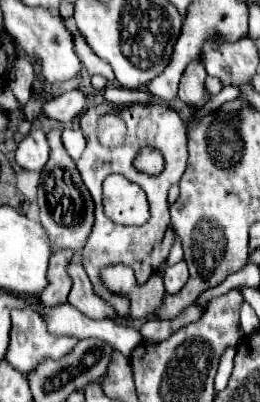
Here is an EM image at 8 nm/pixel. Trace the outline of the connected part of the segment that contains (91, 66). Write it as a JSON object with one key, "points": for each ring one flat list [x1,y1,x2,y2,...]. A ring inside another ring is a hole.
{"points":[[79,34,79,38,75,38,75,52,77,52,83,68,85,68,89,74,99,74,99,76,103,76,103,78,107,78,107,80,113,80,113,78,115,78,115,76,111,74,111,66,107,66,107,62,103,62,103,60,87,46,87,42,83,42,81,34]]}

